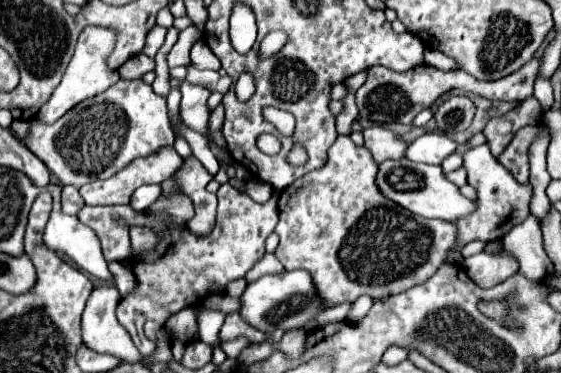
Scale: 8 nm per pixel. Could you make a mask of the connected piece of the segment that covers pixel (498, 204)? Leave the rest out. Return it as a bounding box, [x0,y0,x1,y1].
[454,144,532,244]

